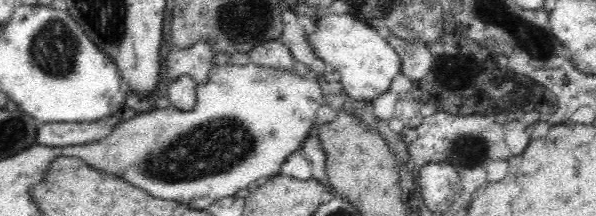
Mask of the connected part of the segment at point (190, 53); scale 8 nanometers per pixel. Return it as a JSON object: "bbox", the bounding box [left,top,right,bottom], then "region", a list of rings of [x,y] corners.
{"bbox":[166,40,216,85],"region":[[[199,40],[190,48],[175,49],[167,56],[166,76],[169,81],[179,79],[182,75],[190,75],[198,85],[209,81],[209,72],[215,65],[216,53],[206,40]]]}

